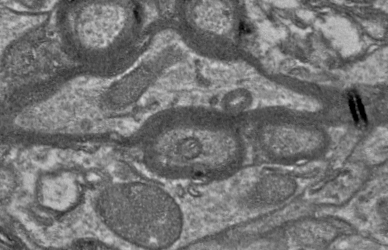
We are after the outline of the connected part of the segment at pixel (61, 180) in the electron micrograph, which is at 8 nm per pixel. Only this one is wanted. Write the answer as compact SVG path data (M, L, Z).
M61 169L41 176L37 202L51 211L63 213L78 203L79 192L77 173L74 170Z

